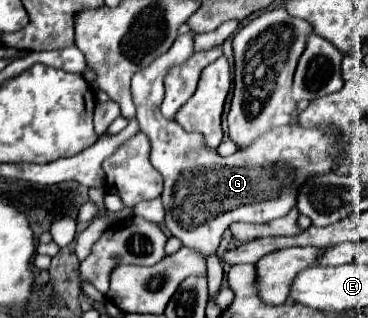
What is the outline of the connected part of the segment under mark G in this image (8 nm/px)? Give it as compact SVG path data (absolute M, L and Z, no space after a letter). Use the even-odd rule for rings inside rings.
M188 31L186 35L178 35L170 51L166 51L162 57L154 59L148 67L138 71L132 77L132 97L134 105L138 109L136 119L140 123L140 131L150 139L150 161L164 177L164 193L162 201L166 207L166 229L178 237L186 247L202 251L204 257L216 253L222 233L236 221L242 223L268 223L278 217L284 217L290 209L296 207L298 191L300 187L314 175L324 175L330 171L336 171L338 157L340 157L340 141L332 127L274 127L268 133L262 135L262 139L256 139L248 149L238 151L230 157L220 157L216 151L208 151L204 143L200 143L198 133L186 133L178 123L168 121L160 113L160 103L164 99L164 77L174 67L190 59L194 55L194 31Z

